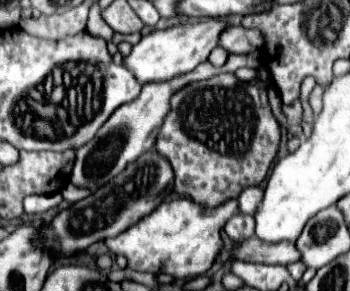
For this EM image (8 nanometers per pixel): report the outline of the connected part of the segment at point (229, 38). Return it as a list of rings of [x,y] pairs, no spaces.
[[[230,26],[220,34],[218,46],[222,46],[228,54],[248,54],[258,50],[262,44],[262,36],[256,30],[244,30],[242,26]]]

